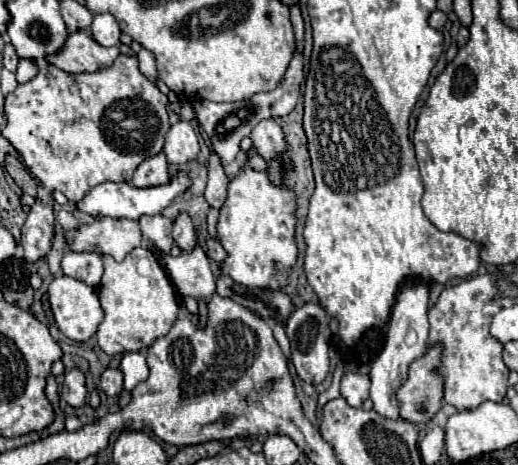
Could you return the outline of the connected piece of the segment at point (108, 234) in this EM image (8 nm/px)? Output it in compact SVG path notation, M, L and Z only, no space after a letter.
M96 217L92 223L84 223L76 229L66 229L64 237L70 251L112 255L116 261L122 261L126 253L140 245L142 231L138 221Z

